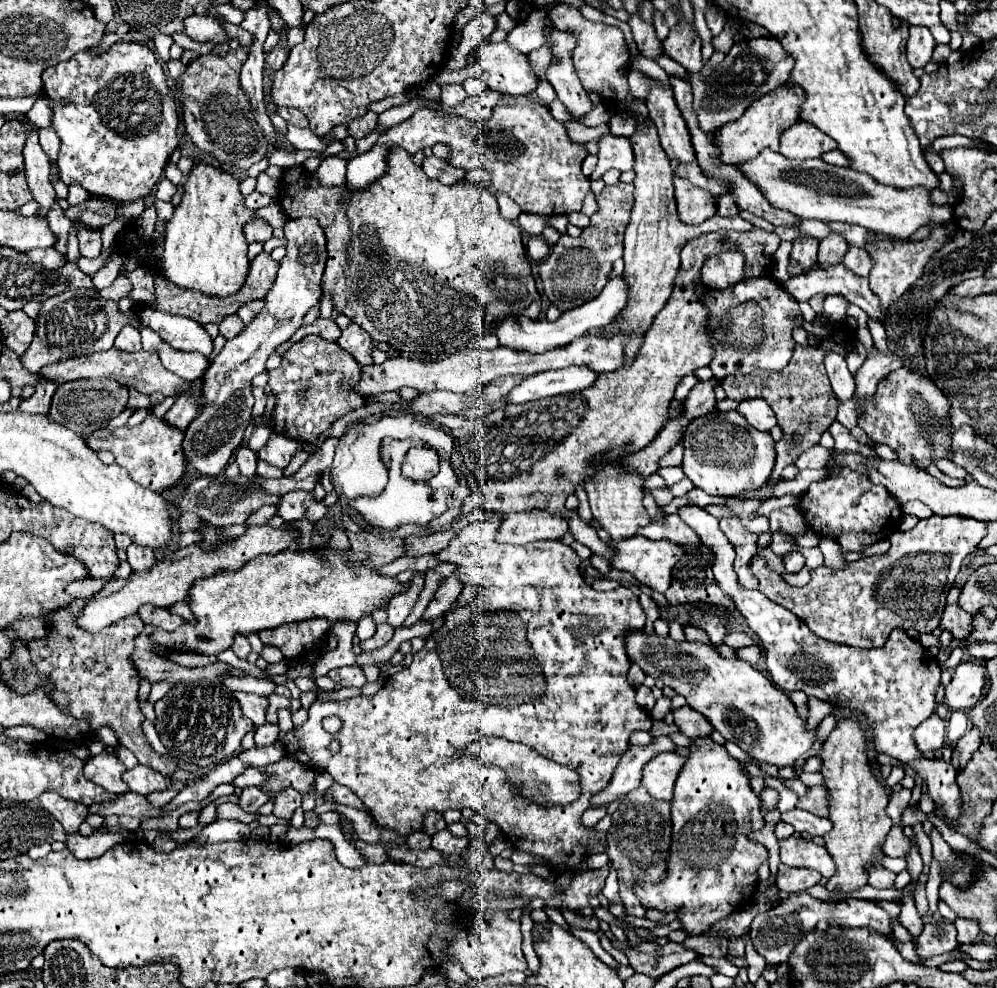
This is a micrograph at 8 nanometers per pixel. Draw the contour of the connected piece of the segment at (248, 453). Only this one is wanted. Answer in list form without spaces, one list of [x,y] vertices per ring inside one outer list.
[[[241,446],[235,454],[235,462],[237,462],[241,474],[253,476],[255,474],[255,464],[257,464],[257,454],[253,450],[249,450],[247,446]]]

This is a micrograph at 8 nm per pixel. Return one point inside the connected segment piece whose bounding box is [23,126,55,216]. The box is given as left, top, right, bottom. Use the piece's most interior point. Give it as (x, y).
(37, 168)

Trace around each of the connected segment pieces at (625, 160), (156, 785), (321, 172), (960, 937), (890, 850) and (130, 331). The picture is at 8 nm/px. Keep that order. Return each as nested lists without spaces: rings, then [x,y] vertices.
[[[603,136],[599,140],[599,162],[595,168],[595,178],[601,178],[607,170],[615,168],[619,172],[633,168],[633,150],[629,144],[629,138],[607,138]]]
[[[141,764],[127,770],[123,774],[123,780],[131,788],[131,792],[141,794],[141,796],[147,796],[151,792],[161,792],[161,790],[167,788],[167,782],[159,772],[153,772],[151,768],[145,768]]]
[[[329,156],[319,166],[315,176],[325,186],[343,186],[345,184],[345,162],[343,160],[333,160],[333,156]]]
[[[957,918],[955,928],[957,928],[957,942],[959,944],[973,944],[979,936],[979,928],[977,928],[977,924],[973,924],[973,920]]]
[[[895,824],[889,830],[889,834],[887,834],[885,842],[883,842],[883,852],[887,856],[901,856],[901,858],[905,858],[905,852],[907,850],[909,850],[909,840],[905,840],[903,826],[901,824]]]
[[[123,326],[119,336],[115,338],[115,346],[125,352],[139,352],[141,350],[141,334],[135,326]]]

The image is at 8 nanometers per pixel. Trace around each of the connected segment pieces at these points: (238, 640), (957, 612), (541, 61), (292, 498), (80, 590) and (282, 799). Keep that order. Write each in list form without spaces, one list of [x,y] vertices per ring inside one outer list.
[[[237,634],[237,636],[235,636],[235,640],[233,640],[231,650],[233,650],[235,654],[239,654],[239,658],[241,658],[241,660],[247,660],[247,656],[249,656],[249,652],[251,652],[251,646],[249,646],[249,642],[247,642],[247,638],[245,638],[245,636]]]
[[[947,604],[945,612],[943,612],[943,620],[941,620],[941,628],[949,630],[953,634],[953,638],[967,638],[973,632],[973,616],[969,616],[965,610],[961,610],[961,606],[951,606]]]
[[[543,46],[539,50],[533,50],[529,54],[529,64],[531,64],[533,72],[543,80],[545,78],[545,64],[549,64],[549,48]]]
[[[297,490],[297,492],[291,492],[291,494],[283,496],[283,500],[277,508],[277,514],[287,524],[293,522],[293,520],[305,520],[305,518],[309,522],[317,522],[327,514],[327,506],[321,500],[315,500],[313,492]]]
[[[79,580],[79,582],[71,582],[67,586],[67,592],[73,596],[93,596],[97,594],[103,586],[107,584],[107,580]]]
[[[289,788],[289,790],[281,792],[281,794],[277,794],[273,802],[275,802],[273,814],[279,816],[279,818],[287,818],[289,820],[293,816],[293,812],[301,806],[301,794],[297,790]]]

